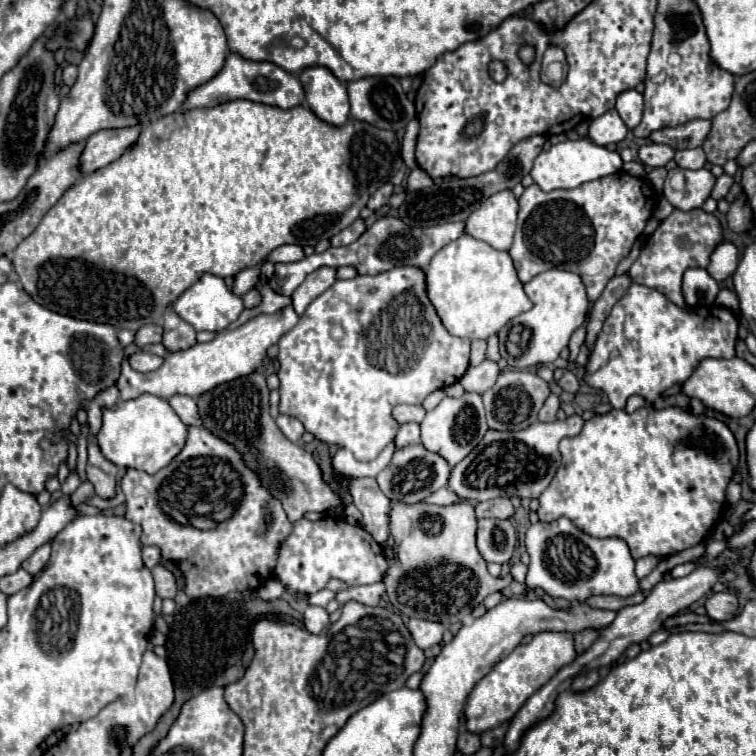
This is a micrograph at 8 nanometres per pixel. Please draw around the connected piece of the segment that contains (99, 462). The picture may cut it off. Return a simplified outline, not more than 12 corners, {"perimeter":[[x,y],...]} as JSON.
{"perimeter":[[88,439],[88,481],[102,499],[116,497],[118,467]]}

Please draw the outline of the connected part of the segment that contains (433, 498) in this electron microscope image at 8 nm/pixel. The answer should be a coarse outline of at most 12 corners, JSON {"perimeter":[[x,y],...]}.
{"perimeter":[[448,489],[434,491],[422,503],[452,505],[458,497]]}

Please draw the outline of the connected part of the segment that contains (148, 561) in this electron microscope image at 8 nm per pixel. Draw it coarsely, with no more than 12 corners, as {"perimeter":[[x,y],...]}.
{"perimeter":[[142,547],[142,561],[148,569],[162,561],[158,547]]}

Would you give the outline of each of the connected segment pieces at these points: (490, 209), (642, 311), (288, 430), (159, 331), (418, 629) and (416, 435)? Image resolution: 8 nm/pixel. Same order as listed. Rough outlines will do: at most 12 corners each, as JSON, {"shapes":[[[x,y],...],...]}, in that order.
{"shapes":[[[512,191],[483,200],[466,219],[466,233],[508,251],[518,201]],[[632,283],[586,383],[654,403],[700,359],[736,357],[726,307],[680,309]],[[278,415],[276,425],[292,443],[298,443],[304,425],[288,415]],[[160,325],[138,329],[134,343],[138,347],[162,343]],[[424,619],[406,623],[414,643],[428,649],[442,641],[444,625]],[[416,423],[400,427],[394,445],[396,449],[420,441]]]}

